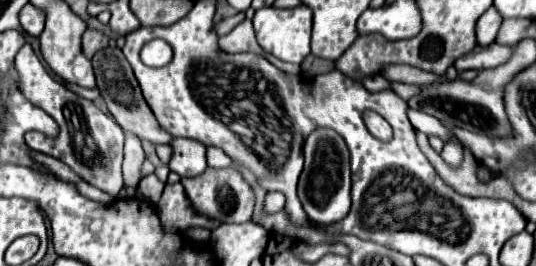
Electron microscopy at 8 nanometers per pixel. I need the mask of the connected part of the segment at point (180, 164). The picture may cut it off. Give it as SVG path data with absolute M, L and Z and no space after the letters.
M172 139L172 159L170 171L176 171L180 177L194 177L200 175L206 165L206 147L194 139Z

